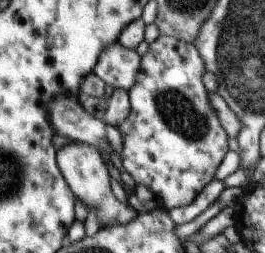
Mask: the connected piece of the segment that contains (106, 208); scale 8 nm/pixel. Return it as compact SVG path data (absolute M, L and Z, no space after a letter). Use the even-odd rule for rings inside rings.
M72 141L68 145L62 145L62 147L56 149L55 161L56 167L58 167L66 185L72 191L72 195L88 211L94 209L94 213L96 213L94 217L99 219L100 227L108 228L110 226L125 224L138 217L136 211L128 203L122 203L114 197L110 189L109 171L95 147Z

